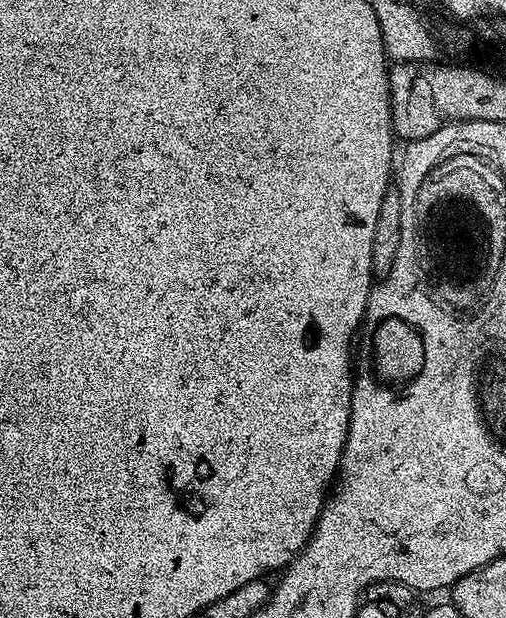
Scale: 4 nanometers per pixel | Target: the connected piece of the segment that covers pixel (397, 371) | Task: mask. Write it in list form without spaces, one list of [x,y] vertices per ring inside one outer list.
[[[380,312],[380,316],[370,318],[365,315],[362,327],[358,332],[358,355],[354,360],[354,380],[372,380],[376,388],[383,392],[392,392],[392,396],[404,396],[420,376],[424,376],[424,368],[428,368],[428,344],[424,344],[424,332],[420,324],[410,318],[410,314],[401,312]]]

